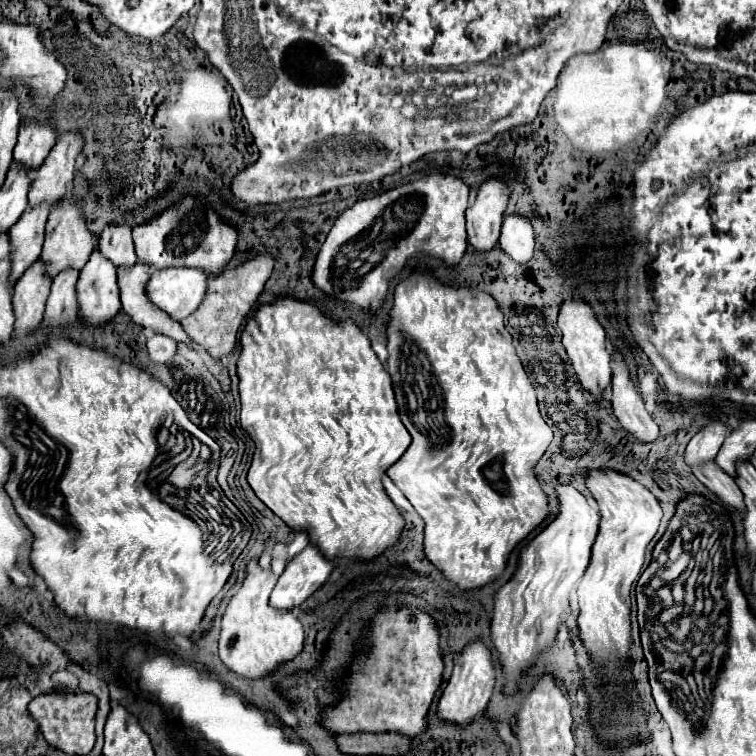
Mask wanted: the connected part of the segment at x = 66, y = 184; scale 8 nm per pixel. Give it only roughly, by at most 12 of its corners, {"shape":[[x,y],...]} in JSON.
{"shape":[[65,132],[33,174],[29,206],[69,194],[85,138]]}

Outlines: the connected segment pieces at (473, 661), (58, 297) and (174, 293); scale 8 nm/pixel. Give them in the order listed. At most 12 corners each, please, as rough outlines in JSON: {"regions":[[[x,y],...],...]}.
{"regions":[[[481,638],[463,648],[439,716],[469,724],[493,694],[495,664]],[[79,270],[53,278],[45,318],[51,326],[77,314]],[[153,270],[147,294],[183,320],[203,302],[209,272]]]}

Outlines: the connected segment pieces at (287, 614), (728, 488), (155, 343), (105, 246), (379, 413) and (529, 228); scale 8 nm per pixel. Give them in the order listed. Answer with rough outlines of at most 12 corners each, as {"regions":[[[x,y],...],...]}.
{"regions":[[[255,558],[231,596],[219,658],[261,678],[303,648],[291,610],[269,606]],[[715,462],[693,474],[727,506],[745,512],[735,480]],[[165,334],[147,338],[149,358],[167,364],[177,342]],[[107,224],[101,252],[115,268],[137,262],[129,224]],[[277,296],[247,316],[253,492],[325,556],[405,526],[409,448],[351,318]],[[509,214],[501,248],[517,262],[533,256],[535,232],[527,216]]]}

